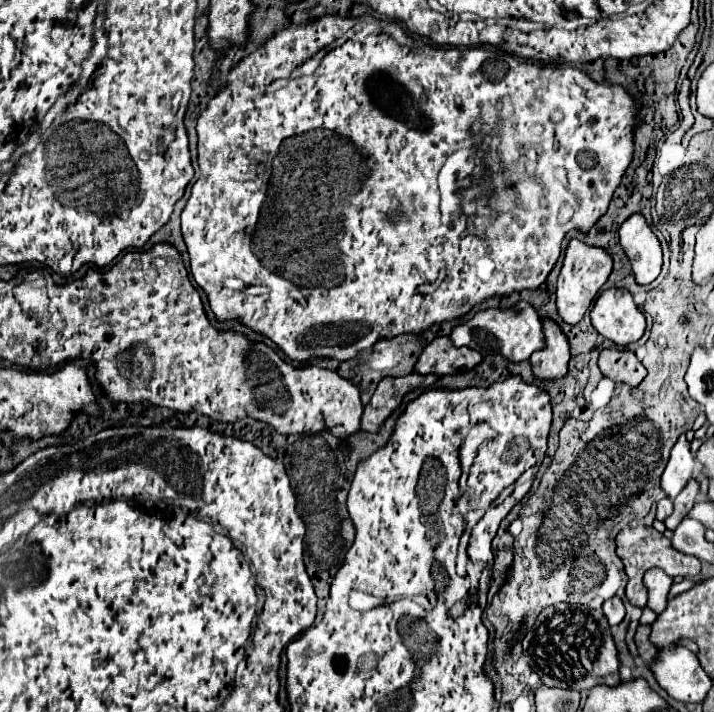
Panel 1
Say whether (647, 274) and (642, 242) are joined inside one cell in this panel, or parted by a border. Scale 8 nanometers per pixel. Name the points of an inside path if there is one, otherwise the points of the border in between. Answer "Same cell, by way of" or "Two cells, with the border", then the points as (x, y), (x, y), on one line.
Same cell, by way of (645, 259)

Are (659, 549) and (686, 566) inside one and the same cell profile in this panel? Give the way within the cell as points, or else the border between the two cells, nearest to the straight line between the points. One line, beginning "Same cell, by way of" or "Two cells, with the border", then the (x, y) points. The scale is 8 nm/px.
Same cell, by way of (682, 569)

